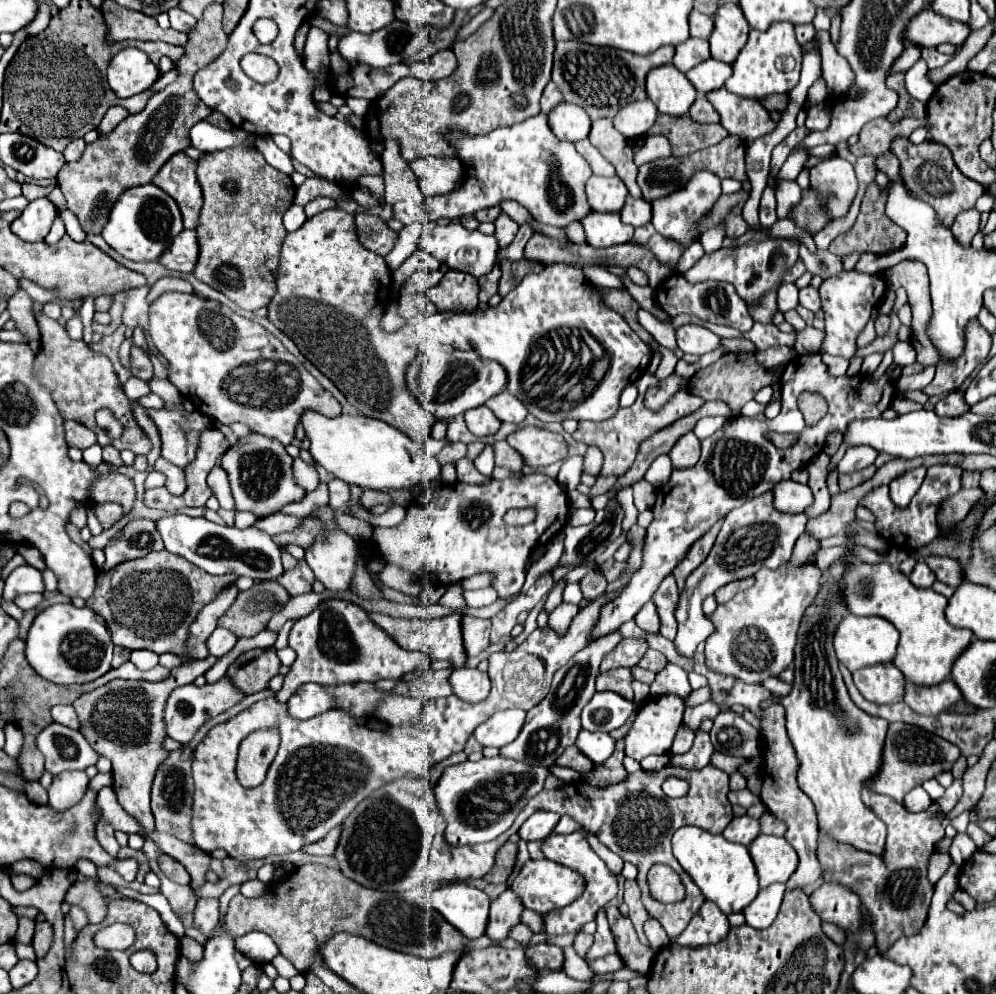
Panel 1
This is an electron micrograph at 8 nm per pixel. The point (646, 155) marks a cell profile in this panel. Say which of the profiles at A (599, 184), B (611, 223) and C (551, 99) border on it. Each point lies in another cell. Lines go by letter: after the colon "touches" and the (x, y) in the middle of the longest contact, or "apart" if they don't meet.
A: apart
B: apart
C: apart

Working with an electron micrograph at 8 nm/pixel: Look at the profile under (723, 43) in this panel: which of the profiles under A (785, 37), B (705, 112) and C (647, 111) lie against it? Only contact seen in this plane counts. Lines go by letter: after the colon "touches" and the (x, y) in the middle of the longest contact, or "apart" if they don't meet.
A: touches (742, 47)
B: apart
C: apart

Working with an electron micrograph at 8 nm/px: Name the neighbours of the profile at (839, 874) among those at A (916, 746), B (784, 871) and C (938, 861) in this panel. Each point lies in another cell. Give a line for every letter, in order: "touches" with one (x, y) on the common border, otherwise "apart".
A: touches (883, 794)
B: apart
C: touches (928, 867)

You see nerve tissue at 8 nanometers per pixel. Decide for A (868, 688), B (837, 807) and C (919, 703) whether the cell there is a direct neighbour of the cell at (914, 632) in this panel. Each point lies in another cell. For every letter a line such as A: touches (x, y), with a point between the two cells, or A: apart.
A: touches (899, 670)
B: touches (839, 590)
C: touches (926, 685)

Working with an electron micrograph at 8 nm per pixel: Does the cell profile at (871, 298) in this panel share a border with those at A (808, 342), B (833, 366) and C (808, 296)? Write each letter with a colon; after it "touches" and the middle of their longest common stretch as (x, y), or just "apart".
A: touches (822, 341)
B: touches (835, 355)
C: touches (819, 298)

